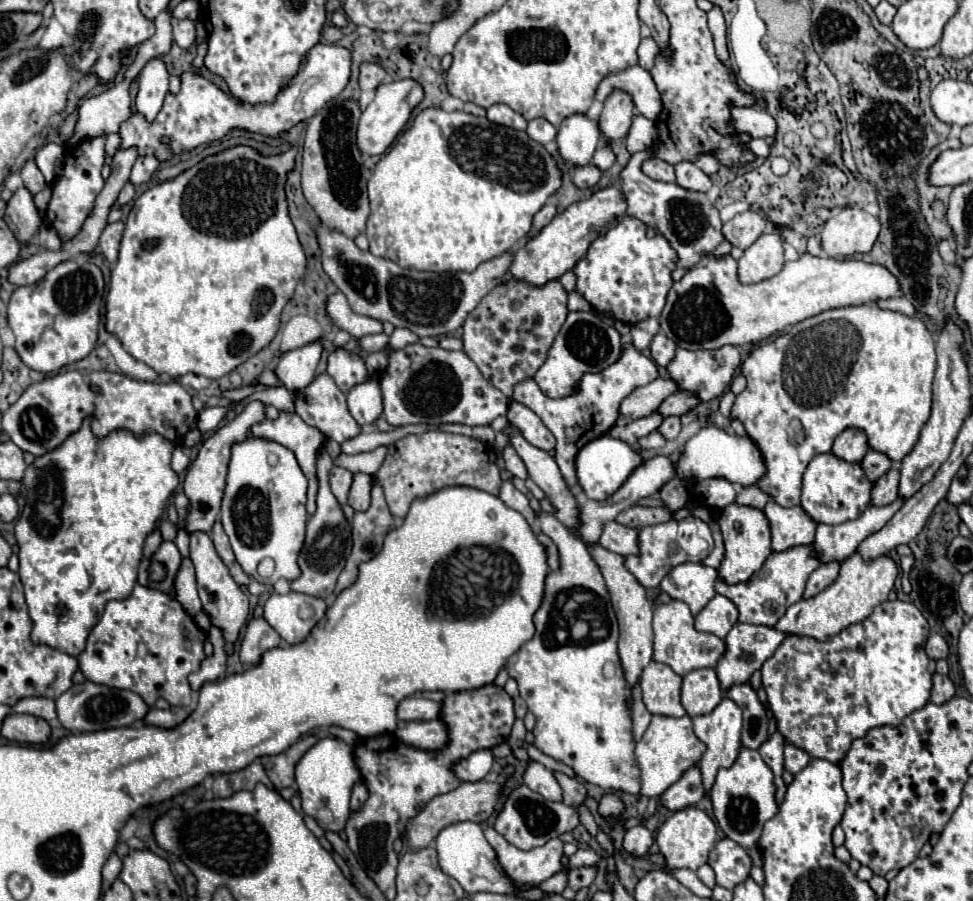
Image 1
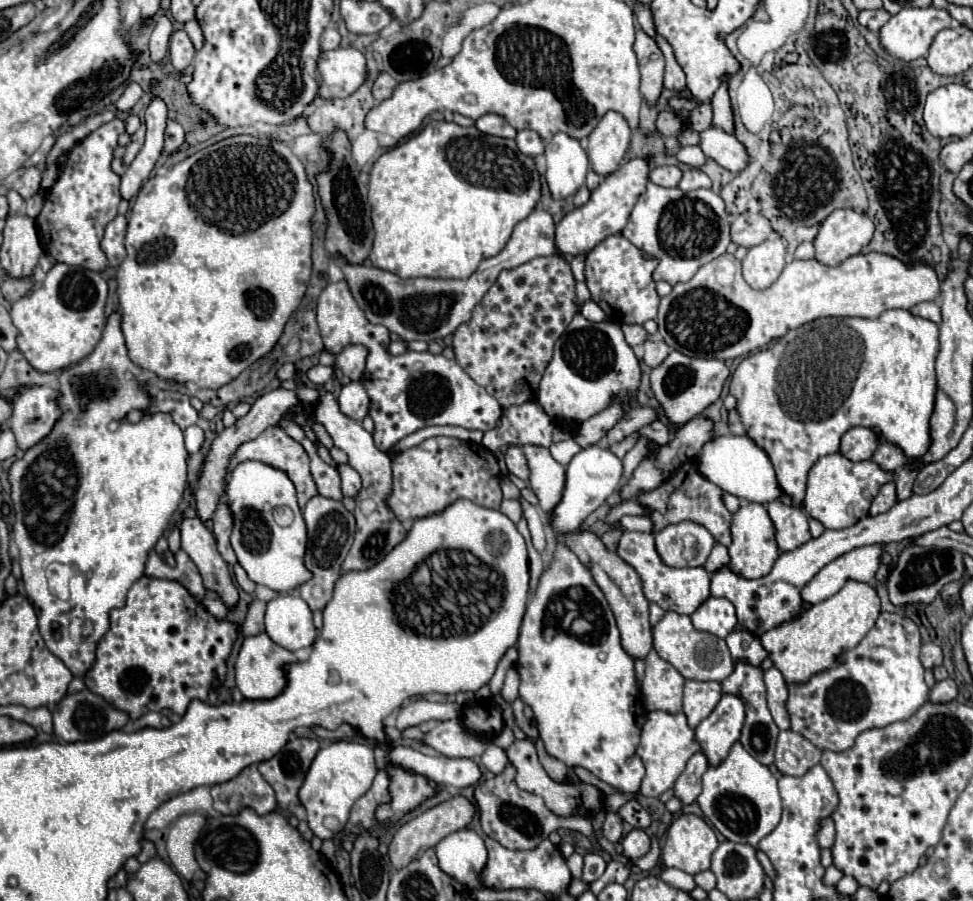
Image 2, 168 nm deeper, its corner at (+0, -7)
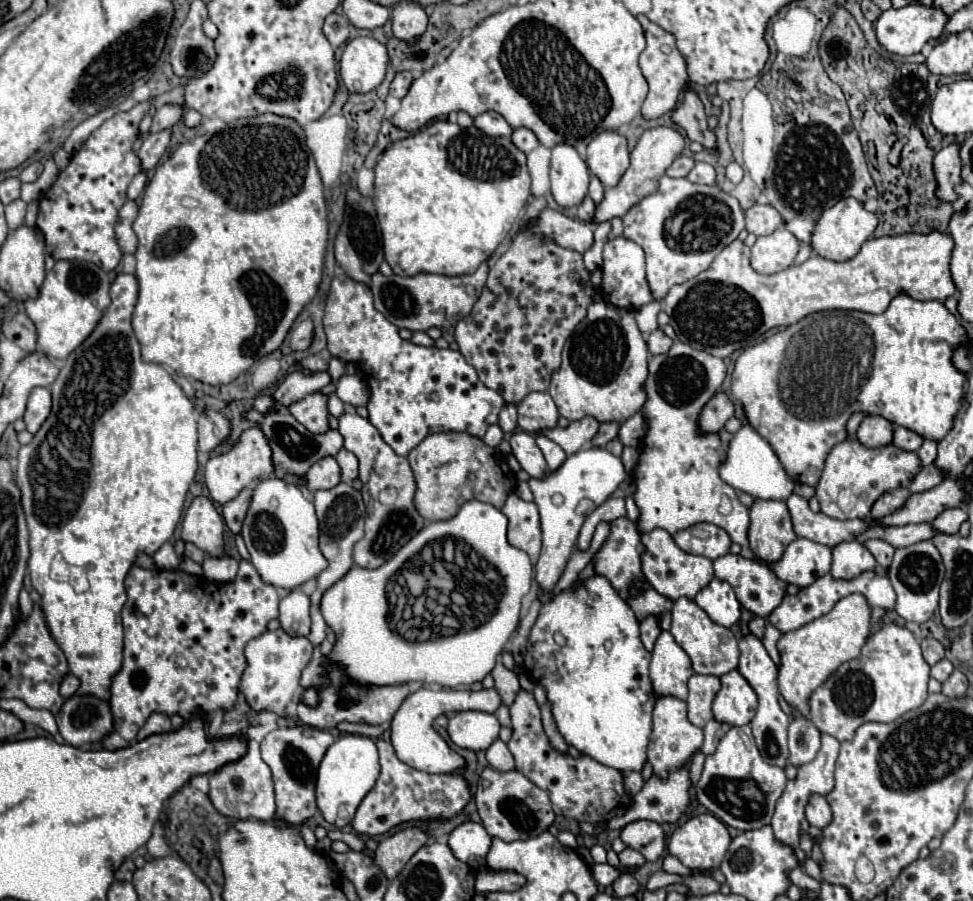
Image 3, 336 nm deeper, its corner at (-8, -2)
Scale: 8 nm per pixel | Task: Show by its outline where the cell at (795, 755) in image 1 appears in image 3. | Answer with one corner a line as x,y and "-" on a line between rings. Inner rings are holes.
794,718
788,728
790,764
800,766
810,762
820,750
820,732
808,718

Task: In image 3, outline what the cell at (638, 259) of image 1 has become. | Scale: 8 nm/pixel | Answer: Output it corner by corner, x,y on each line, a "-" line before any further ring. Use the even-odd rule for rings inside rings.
624,236
616,238
616,240
608,240
604,246
604,266
602,266
602,294
604,298
618,306
618,308
626,308
626,310
636,310
648,302
652,302
652,294
650,288
646,286
646,264
644,264
644,254
642,248
630,240
626,240

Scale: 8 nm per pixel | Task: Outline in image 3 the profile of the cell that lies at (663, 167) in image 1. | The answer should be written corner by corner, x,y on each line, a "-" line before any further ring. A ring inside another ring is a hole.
678,156
678,158
672,162
672,166
666,170
666,174
672,176
672,178
682,178
682,176
686,176
692,168
694,168
694,160
692,160
692,158
688,158
688,156

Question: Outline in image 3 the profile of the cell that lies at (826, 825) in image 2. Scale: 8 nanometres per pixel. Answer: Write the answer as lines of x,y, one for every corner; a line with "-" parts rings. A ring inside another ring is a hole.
810,794
808,804
806,804
806,820
818,828
822,828
822,826
826,826
826,822
830,822
830,806
824,796

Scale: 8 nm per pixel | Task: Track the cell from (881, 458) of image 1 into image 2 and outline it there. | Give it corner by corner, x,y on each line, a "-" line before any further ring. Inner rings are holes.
882,443
882,445
878,445
876,453
872,455
872,461
874,461
880,469
884,469
884,471
888,471
888,473
894,473
894,471
898,471
900,467
904,467
908,459
902,455
902,451
900,451
896,445
892,445
892,443

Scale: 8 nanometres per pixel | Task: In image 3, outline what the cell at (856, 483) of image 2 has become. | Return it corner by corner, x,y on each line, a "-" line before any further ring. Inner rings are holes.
846,438
844,442
838,442
828,454
822,478
816,486
816,498
820,502
820,510
830,518
868,518
872,504
884,492
890,492
900,486
908,488
920,470
922,464
916,452
906,452
894,444
866,448
856,438

